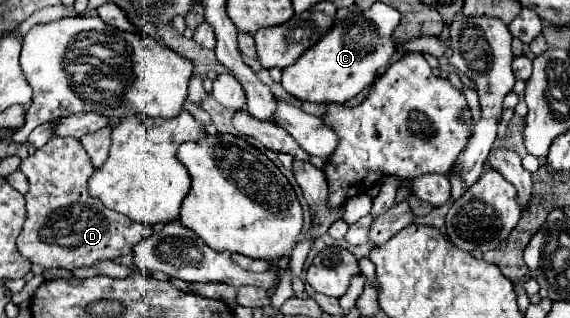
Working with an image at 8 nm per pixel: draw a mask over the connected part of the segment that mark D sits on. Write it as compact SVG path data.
M52 136L42 148L22 160L20 172L28 176L30 190L26 194L28 216L16 246L32 264L76 270L92 266L98 260L114 260L122 254L130 254L136 242L152 234L150 226L128 220L126 216L108 210L100 200L90 198L88 178L94 168L80 140Z

